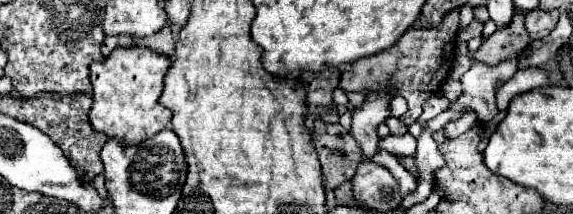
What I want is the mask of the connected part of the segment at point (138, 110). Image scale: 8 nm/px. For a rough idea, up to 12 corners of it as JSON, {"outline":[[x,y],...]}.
{"outline":[[114,49],[90,65],[92,127],[122,145],[166,129],[168,57]]}

